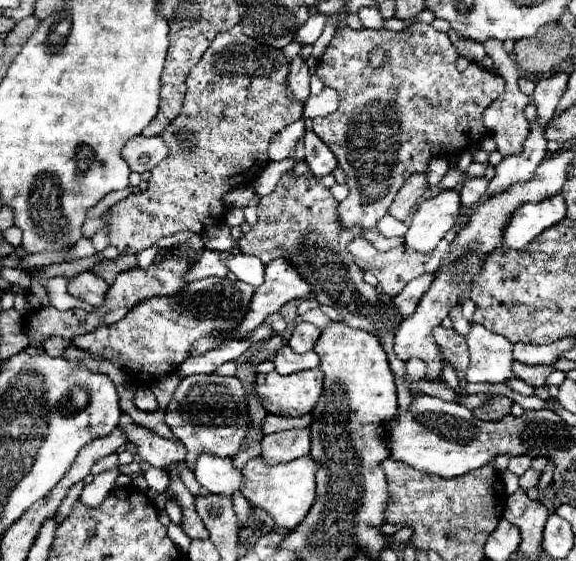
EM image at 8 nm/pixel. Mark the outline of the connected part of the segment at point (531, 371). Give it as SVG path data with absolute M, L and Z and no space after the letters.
M519 361L513 363L513 373L517 379L523 379L525 383L533 385L533 387L541 387L545 385L547 377L551 375L553 367L551 365L523 365Z

